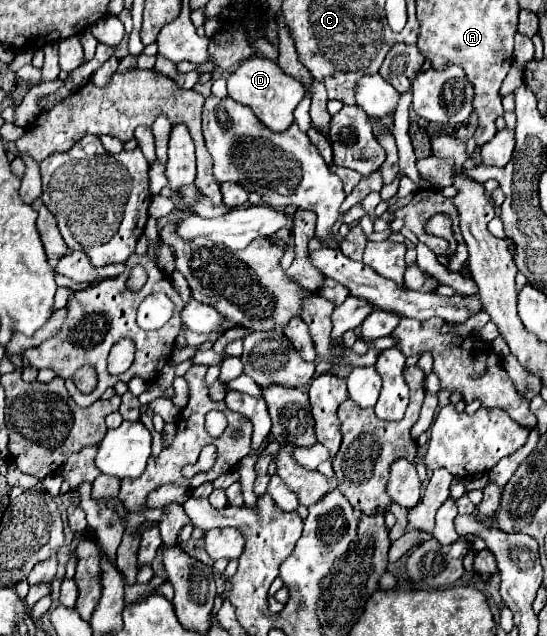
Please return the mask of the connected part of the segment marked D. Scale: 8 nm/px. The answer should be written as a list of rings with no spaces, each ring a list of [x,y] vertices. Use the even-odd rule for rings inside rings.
[[[251,57],[245,59],[235,73],[231,73],[227,77],[227,89],[229,89],[229,97],[241,105],[251,107],[251,111],[257,115],[257,119],[269,127],[271,131],[285,131],[289,129],[289,125],[293,123],[293,111],[297,107],[297,103],[303,99],[305,89],[303,85],[293,79],[291,75],[283,73],[281,67],[265,57]]]

